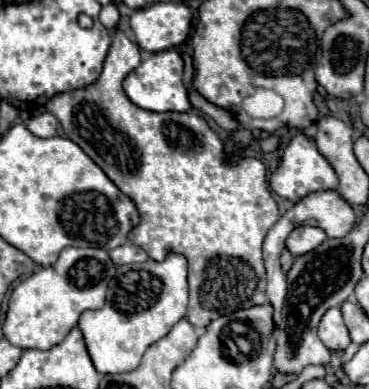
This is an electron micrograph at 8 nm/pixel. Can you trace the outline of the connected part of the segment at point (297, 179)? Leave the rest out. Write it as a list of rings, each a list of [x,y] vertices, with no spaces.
[[[304,133],[292,137],[292,141],[288,143],[288,147],[284,149],[282,155],[282,163],[280,167],[272,173],[270,177],[270,187],[276,195],[280,195],[282,199],[288,201],[300,201],[304,199],[308,193],[316,193],[316,191],[336,191],[338,189],[338,177],[334,173],[334,169],[330,167],[330,163],[318,153],[316,145],[312,139],[308,139]]]

